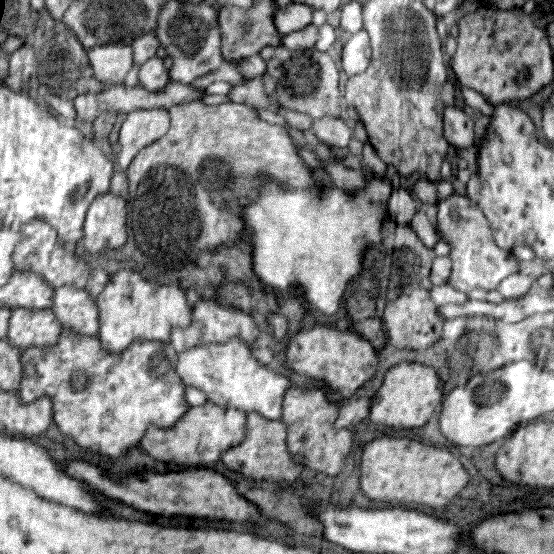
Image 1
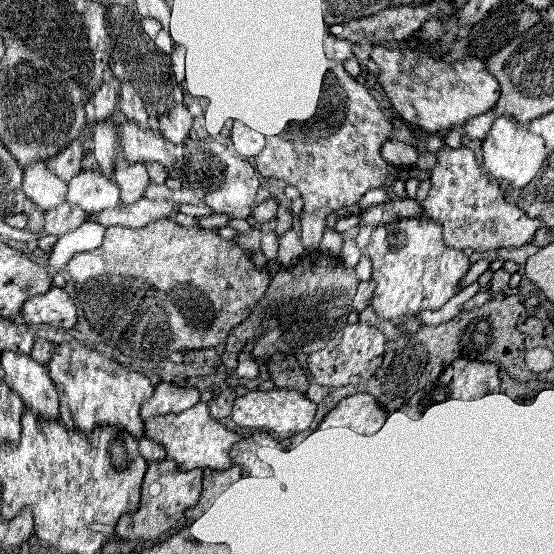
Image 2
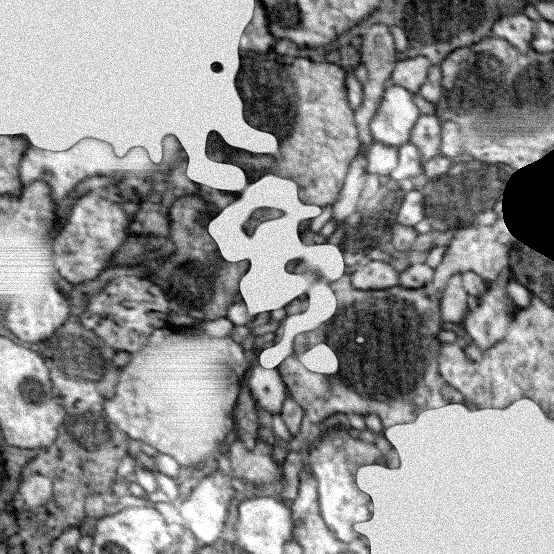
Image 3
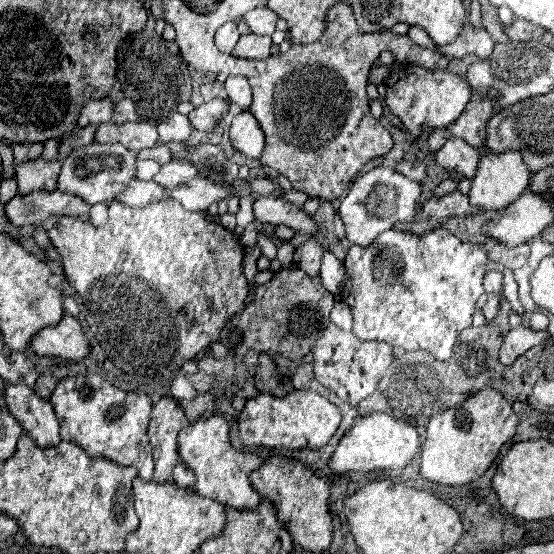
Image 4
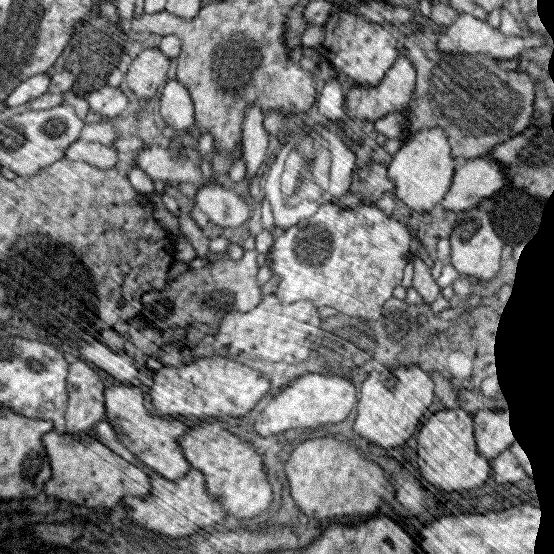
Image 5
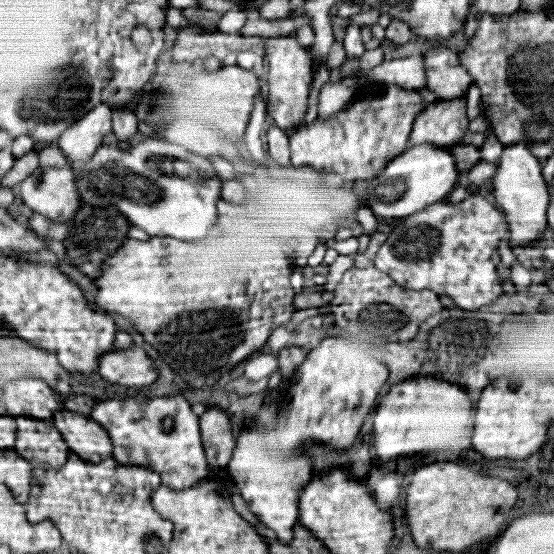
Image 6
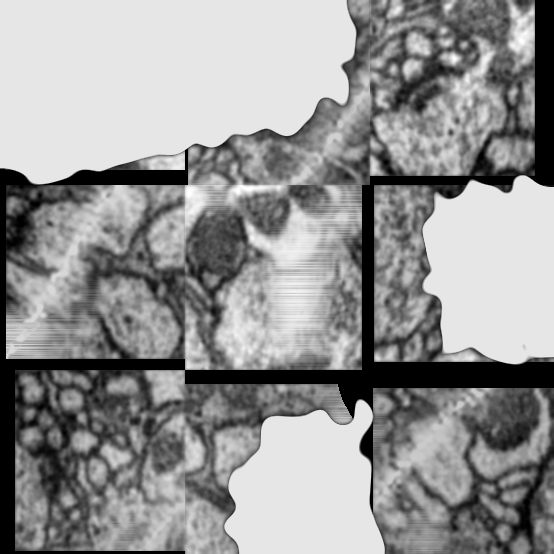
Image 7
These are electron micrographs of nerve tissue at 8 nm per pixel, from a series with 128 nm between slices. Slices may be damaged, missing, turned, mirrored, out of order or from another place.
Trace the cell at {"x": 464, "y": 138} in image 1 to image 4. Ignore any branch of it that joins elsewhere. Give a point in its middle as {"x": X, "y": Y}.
{"x": 418, "y": 172}

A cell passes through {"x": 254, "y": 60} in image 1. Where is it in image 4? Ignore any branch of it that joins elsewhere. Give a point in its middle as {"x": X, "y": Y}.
{"x": 136, "y": 137}

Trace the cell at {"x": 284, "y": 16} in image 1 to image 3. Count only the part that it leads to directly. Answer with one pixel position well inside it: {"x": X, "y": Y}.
{"x": 409, "y": 210}

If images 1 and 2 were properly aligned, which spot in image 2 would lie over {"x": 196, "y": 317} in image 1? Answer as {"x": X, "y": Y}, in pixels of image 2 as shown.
{"x": 155, "y": 387}

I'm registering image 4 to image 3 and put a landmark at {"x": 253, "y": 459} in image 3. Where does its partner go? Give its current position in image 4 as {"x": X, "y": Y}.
{"x": 444, "y": 195}

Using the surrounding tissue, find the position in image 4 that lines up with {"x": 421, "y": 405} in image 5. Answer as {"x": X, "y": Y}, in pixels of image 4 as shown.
{"x": 501, "y": 446}

